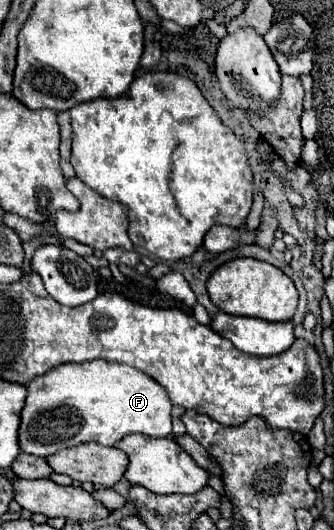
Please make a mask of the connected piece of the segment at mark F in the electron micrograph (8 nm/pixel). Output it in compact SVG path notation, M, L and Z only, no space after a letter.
M108 360L72 362L26 384L28 396L20 412L18 444L32 456L50 456L84 442L114 446L122 436L140 432L146 436L170 436L172 402L168 392L144 372Z

